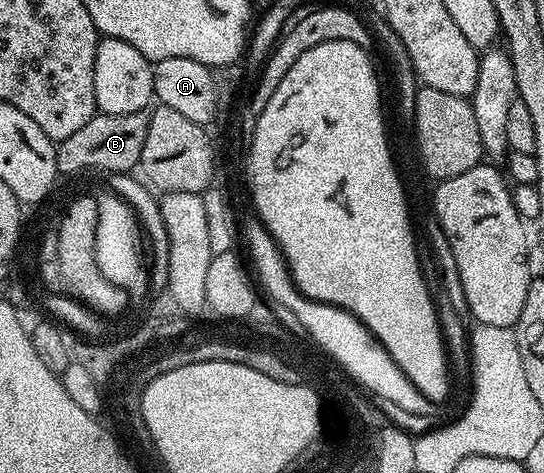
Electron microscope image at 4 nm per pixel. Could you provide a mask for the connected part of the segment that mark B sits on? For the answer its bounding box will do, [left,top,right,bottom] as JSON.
[57,112,150,174]

